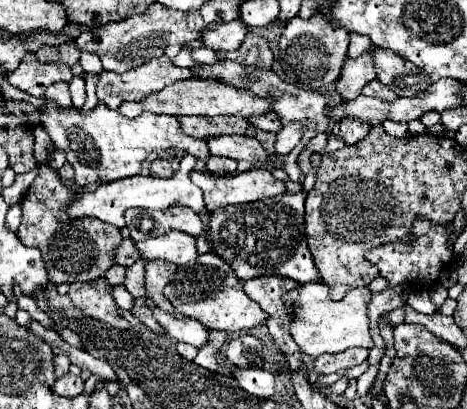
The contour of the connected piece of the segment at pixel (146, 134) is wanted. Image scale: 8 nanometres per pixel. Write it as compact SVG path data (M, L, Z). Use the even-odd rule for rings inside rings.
M48 101L40 107L40 119L46 133L52 137L52 143L66 153L68 163L74 167L74 181L78 187L86 187L92 183L104 185L110 181L140 175L142 163L152 151L176 149L194 155L202 163L206 163L206 159L210 157L206 141L186 135L180 127L178 117L170 115L142 113L136 119L126 119L118 111L112 111L102 103L92 113L82 115L82 111L76 107L66 109L56 105L54 101Z

